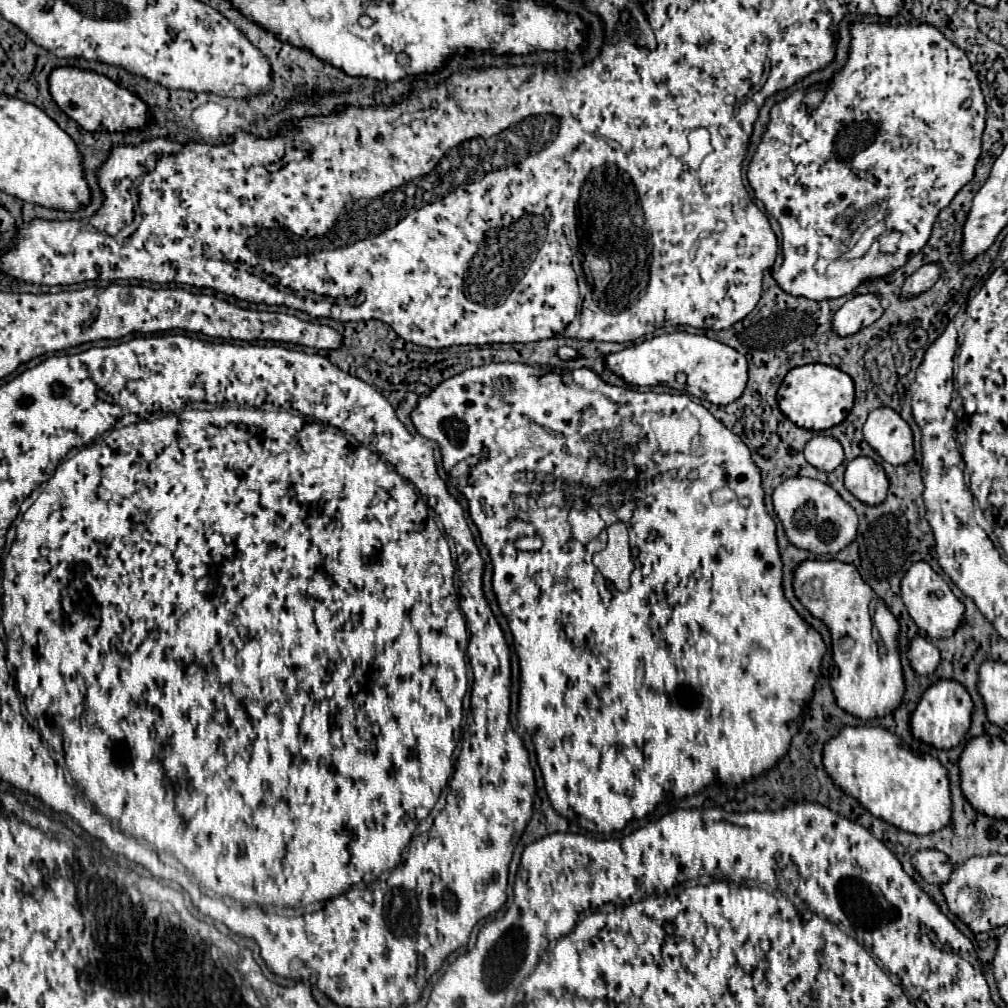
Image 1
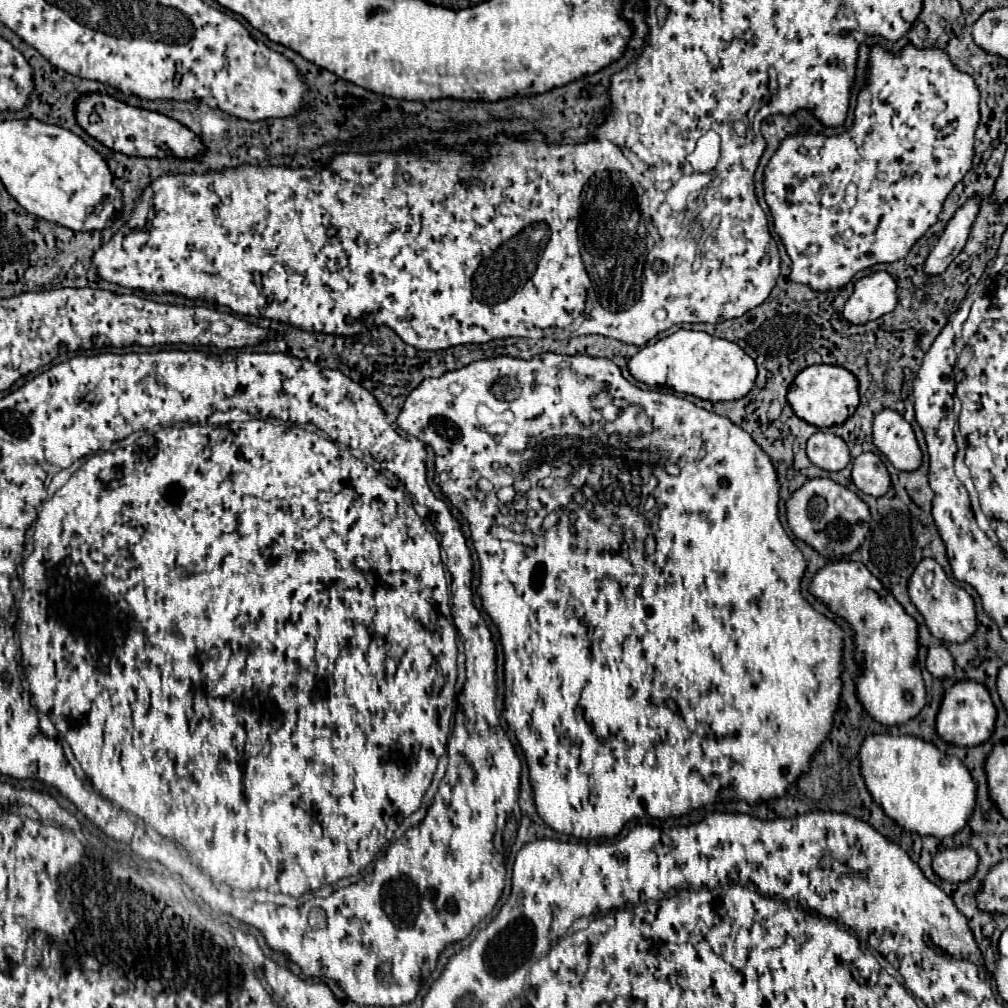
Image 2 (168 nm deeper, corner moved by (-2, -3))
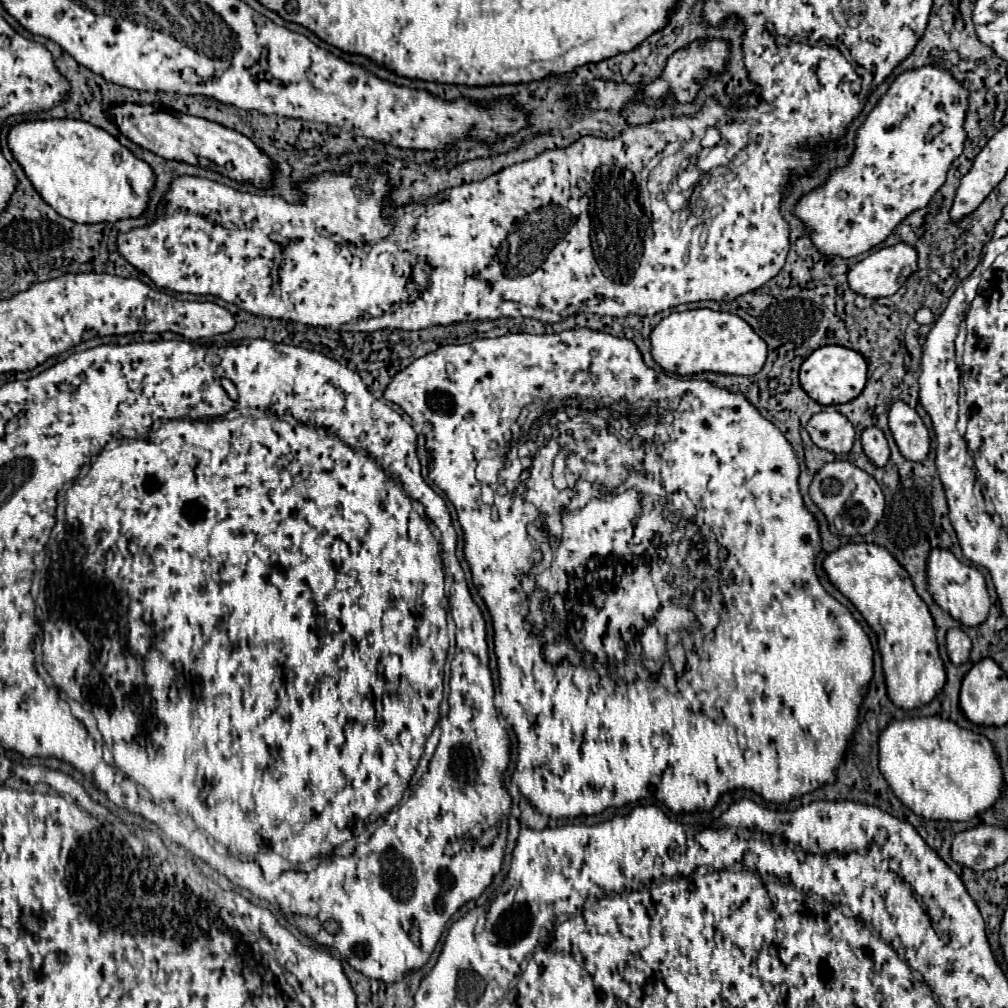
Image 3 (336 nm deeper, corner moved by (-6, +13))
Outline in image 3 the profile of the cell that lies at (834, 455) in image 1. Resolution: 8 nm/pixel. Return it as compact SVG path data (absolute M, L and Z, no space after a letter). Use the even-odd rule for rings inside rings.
M836 410L814 414L806 430L818 448L834 454L848 454L854 444L852 424Z

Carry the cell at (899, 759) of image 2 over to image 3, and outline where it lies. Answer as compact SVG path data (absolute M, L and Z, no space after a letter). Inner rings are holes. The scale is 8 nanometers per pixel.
M940 716L892 720L892 724L888 724L888 728L884 728L884 732L880 734L878 768L896 798L926 820L970 820L978 812L988 810L1004 790L1002 770L990 740L972 730L964 730L950 720L942 720Z

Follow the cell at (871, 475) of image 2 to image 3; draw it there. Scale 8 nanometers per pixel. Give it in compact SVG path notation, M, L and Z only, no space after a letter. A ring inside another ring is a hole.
M874 426L866 428L862 432L862 448L874 466L878 466L878 468L886 466L886 462L890 458L890 448L888 448L888 442L886 442L882 430L878 430Z

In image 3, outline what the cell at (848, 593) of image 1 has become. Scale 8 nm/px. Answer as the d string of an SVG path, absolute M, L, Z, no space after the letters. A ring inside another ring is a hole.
M866 542L834 550L824 560L824 572L876 632L890 700L904 710L928 704L942 690L946 672L936 646L934 620L924 600L916 594L908 572L886 548Z

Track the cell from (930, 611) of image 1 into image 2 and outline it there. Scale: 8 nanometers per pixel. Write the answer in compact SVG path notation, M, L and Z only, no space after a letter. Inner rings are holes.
M924 558L910 578L910 598L918 612L924 616L930 632L946 642L962 644L976 632L976 606L974 598L960 586L954 586L944 568L934 558Z

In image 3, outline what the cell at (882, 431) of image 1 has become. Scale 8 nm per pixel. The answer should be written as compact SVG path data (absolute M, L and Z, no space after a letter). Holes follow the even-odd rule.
M896 400L896 404L890 404L888 428L900 448L900 454L906 460L918 462L926 458L930 450L930 434L914 408L910 408L902 400Z

